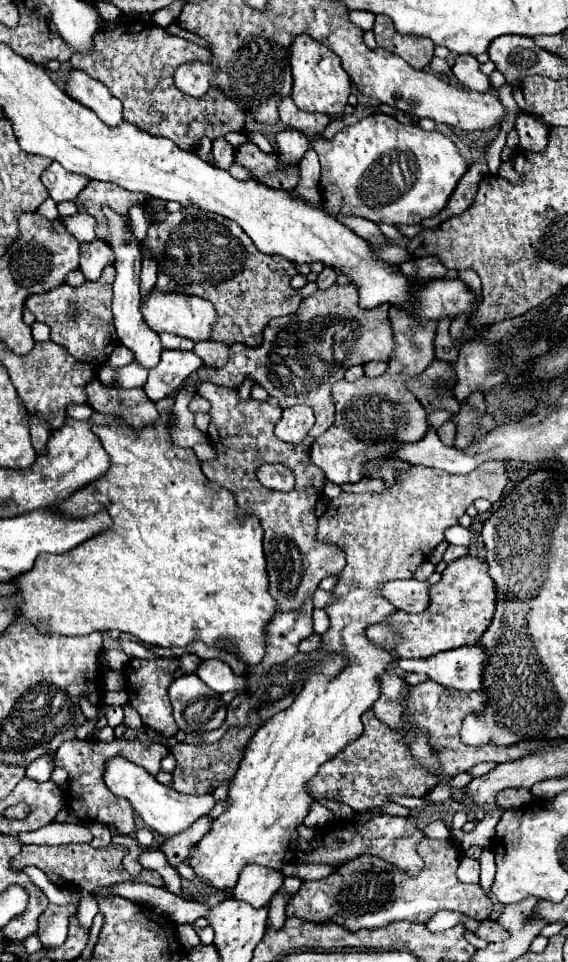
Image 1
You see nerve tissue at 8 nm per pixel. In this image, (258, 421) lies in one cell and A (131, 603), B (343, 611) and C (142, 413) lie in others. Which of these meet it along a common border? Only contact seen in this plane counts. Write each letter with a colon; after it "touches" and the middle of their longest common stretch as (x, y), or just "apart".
A: touches (244, 516)
B: touches (331, 543)
C: apart

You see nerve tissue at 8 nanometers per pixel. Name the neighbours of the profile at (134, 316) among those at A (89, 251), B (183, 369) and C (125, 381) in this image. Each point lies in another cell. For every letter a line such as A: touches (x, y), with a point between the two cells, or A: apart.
A: touches (113, 252)
B: touches (158, 360)
C: touches (141, 365)

